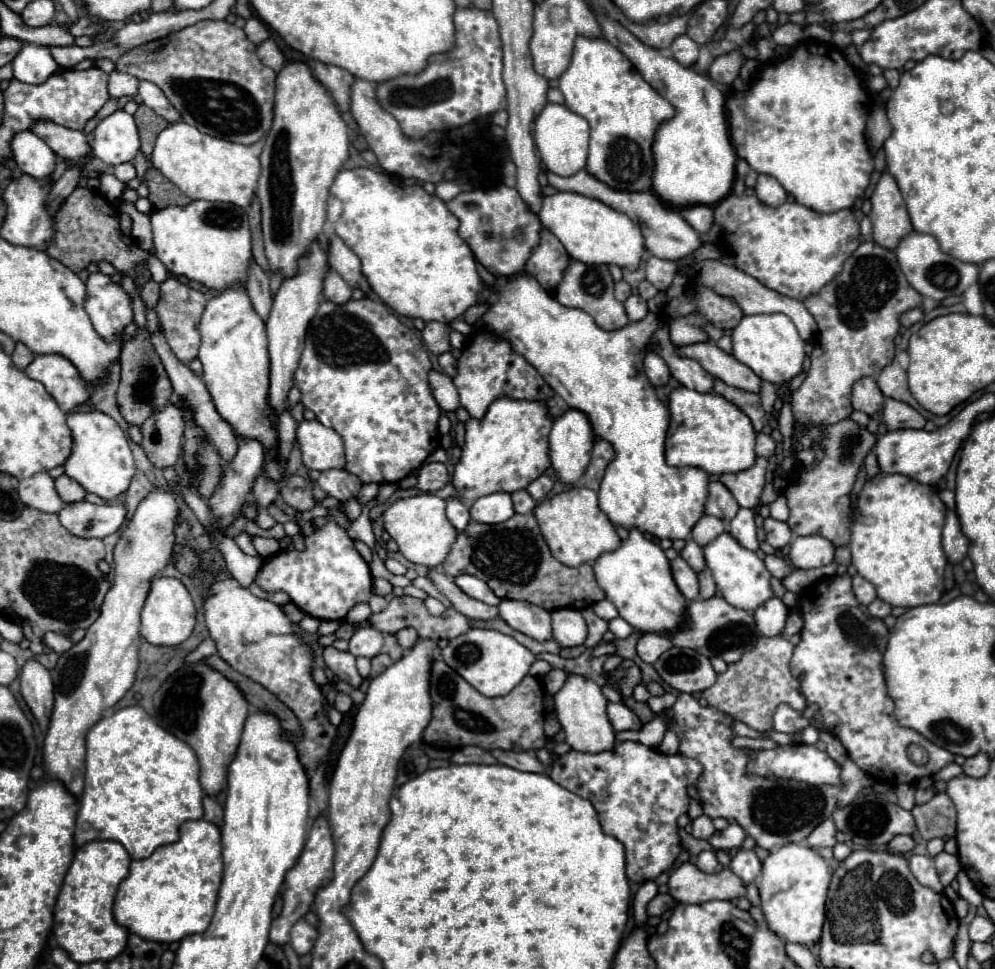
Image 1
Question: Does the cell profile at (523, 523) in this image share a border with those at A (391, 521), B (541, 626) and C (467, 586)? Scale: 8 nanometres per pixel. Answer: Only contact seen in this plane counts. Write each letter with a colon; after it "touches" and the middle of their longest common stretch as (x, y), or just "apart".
A: touches (448, 550)
B: touches (527, 601)
C: touches (483, 580)

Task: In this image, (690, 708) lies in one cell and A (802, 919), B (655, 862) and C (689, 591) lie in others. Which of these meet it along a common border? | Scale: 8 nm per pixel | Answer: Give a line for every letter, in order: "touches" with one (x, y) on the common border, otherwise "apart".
A: touches (786, 844)
B: touches (696, 761)
C: apart

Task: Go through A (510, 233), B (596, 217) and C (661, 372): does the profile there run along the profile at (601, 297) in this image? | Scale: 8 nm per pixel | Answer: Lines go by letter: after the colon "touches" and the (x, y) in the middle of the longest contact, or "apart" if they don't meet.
A: apart
B: touches (589, 264)
C: apart

